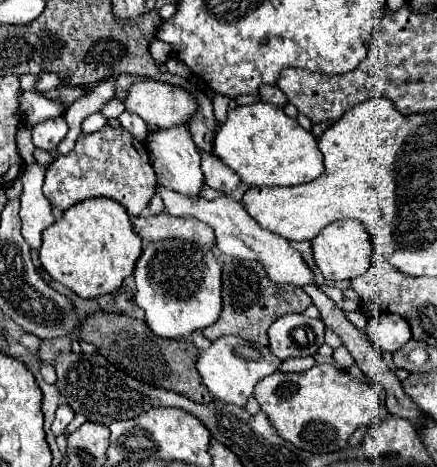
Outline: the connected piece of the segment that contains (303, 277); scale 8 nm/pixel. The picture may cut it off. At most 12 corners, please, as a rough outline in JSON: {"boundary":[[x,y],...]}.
{"boundary":[[156,186],[166,212],[216,232],[222,254],[260,262],[270,280],[316,284],[302,256],[234,198]]}

